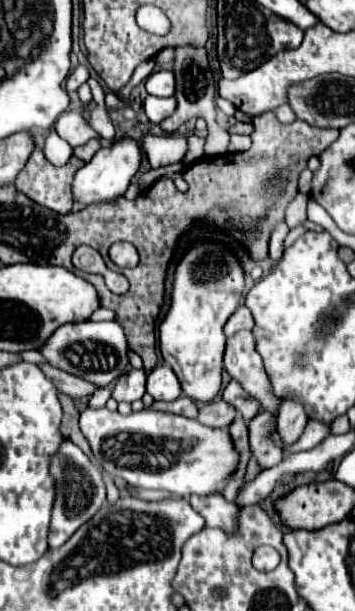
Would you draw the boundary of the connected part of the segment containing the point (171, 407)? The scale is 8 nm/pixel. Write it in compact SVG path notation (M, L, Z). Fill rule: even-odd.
M186 395L178 397L178 399L170 401L170 403L166 403L166 401L154 401L152 409L156 409L156 411L166 411L166 413L176 413L176 415L184 415L184 417L190 417L190 419L192 419L192 417L196 419L196 415L198 415L196 403L194 403L190 397L186 397Z

